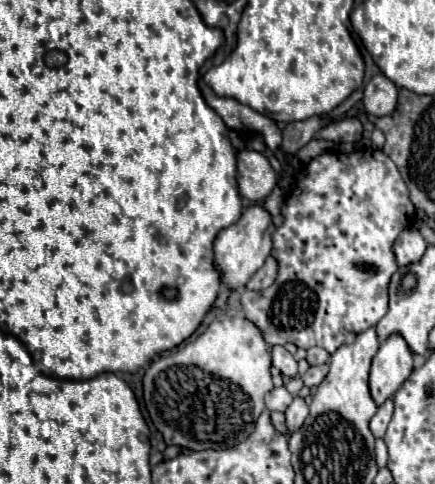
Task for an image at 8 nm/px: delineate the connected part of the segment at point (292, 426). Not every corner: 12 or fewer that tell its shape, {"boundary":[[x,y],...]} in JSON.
{"boundary":[[296,396],[286,410],[286,428],[290,434],[302,426],[308,406]]}

